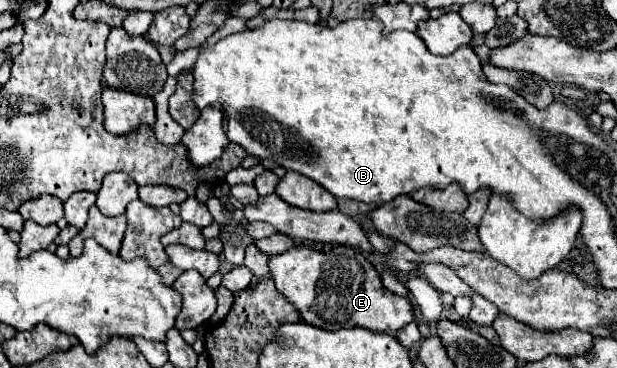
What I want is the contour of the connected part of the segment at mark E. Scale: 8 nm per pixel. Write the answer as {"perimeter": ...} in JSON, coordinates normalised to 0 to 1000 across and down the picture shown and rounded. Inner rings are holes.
{"perimeter":[[[486,663],[460,690],[441,696],[434,728],[451,793],[480,832],[493,875],[522,897],[580,886],[603,902],[642,908],[671,870],[668,821],[626,788],[606,723],[587,701],[567,668],[541,668],[535,685],[515,685]]]}

